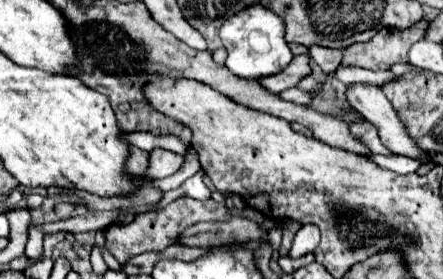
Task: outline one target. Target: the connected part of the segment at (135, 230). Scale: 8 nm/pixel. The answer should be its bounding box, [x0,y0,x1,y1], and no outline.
[106,197,232,263]

